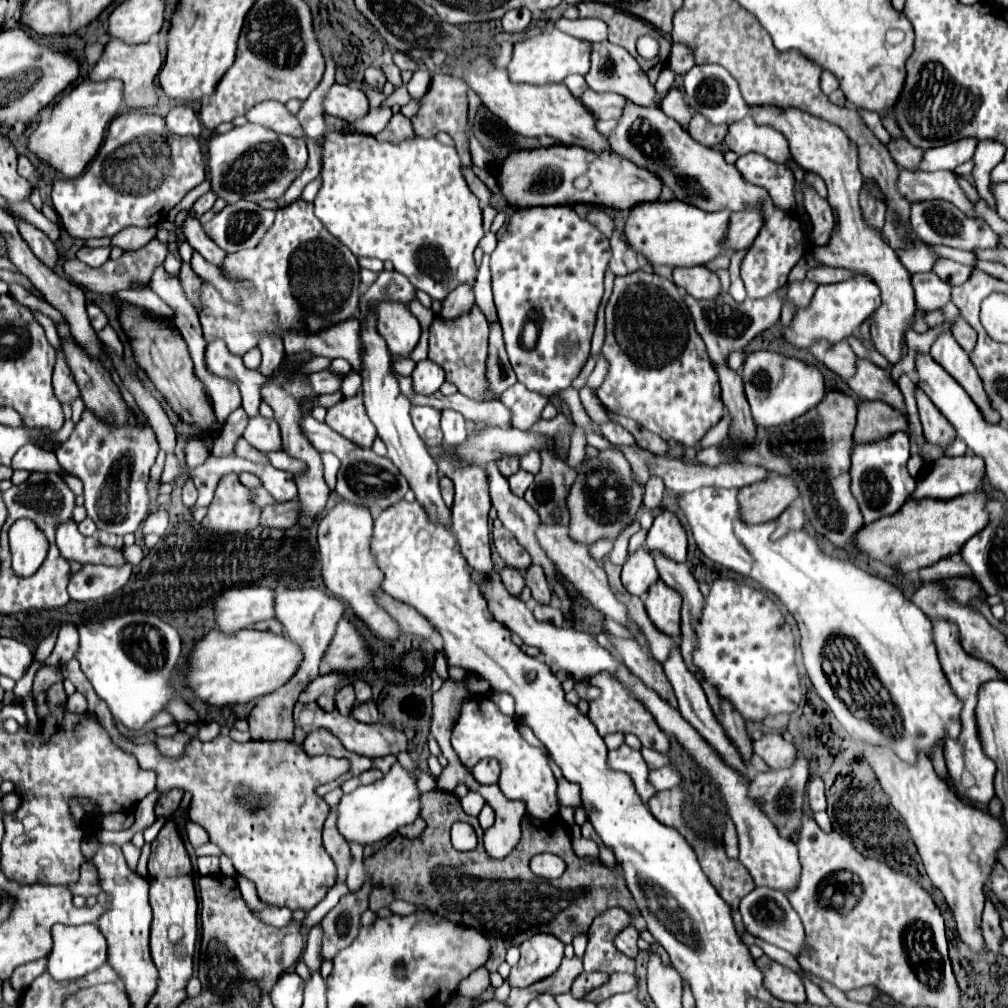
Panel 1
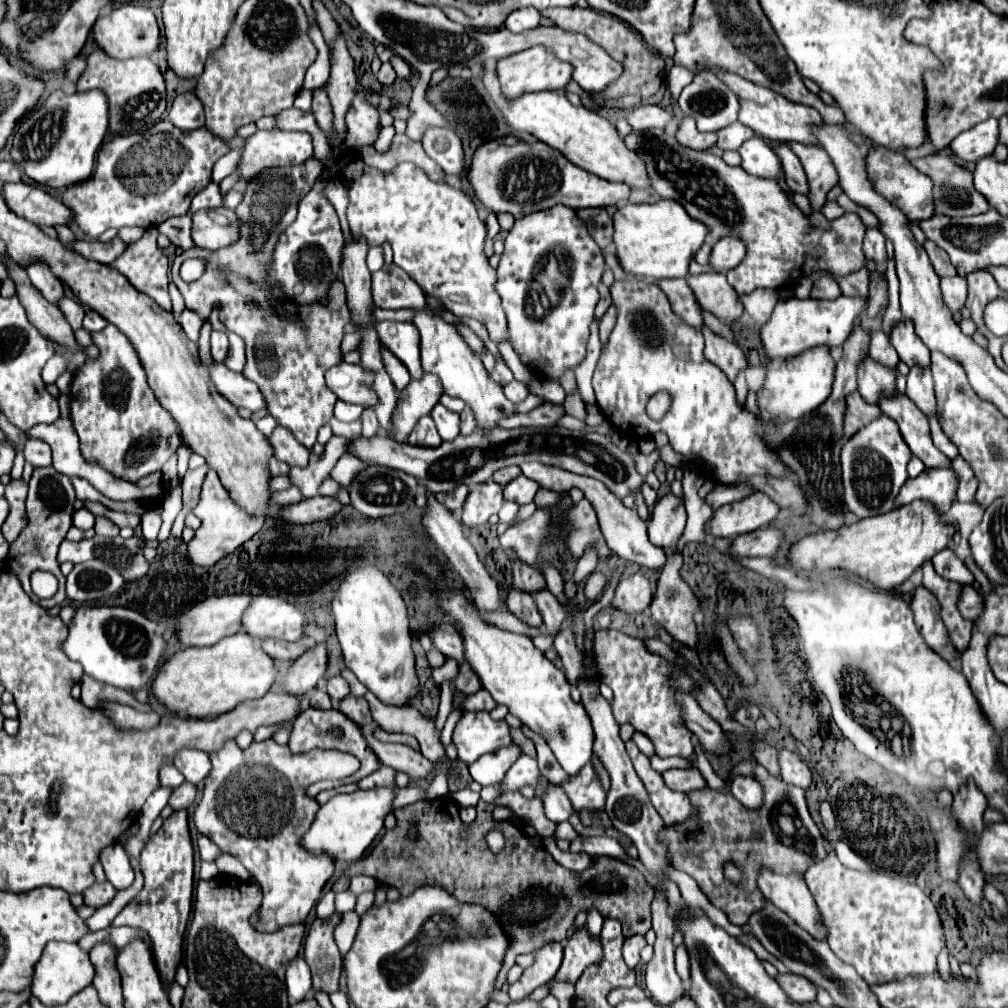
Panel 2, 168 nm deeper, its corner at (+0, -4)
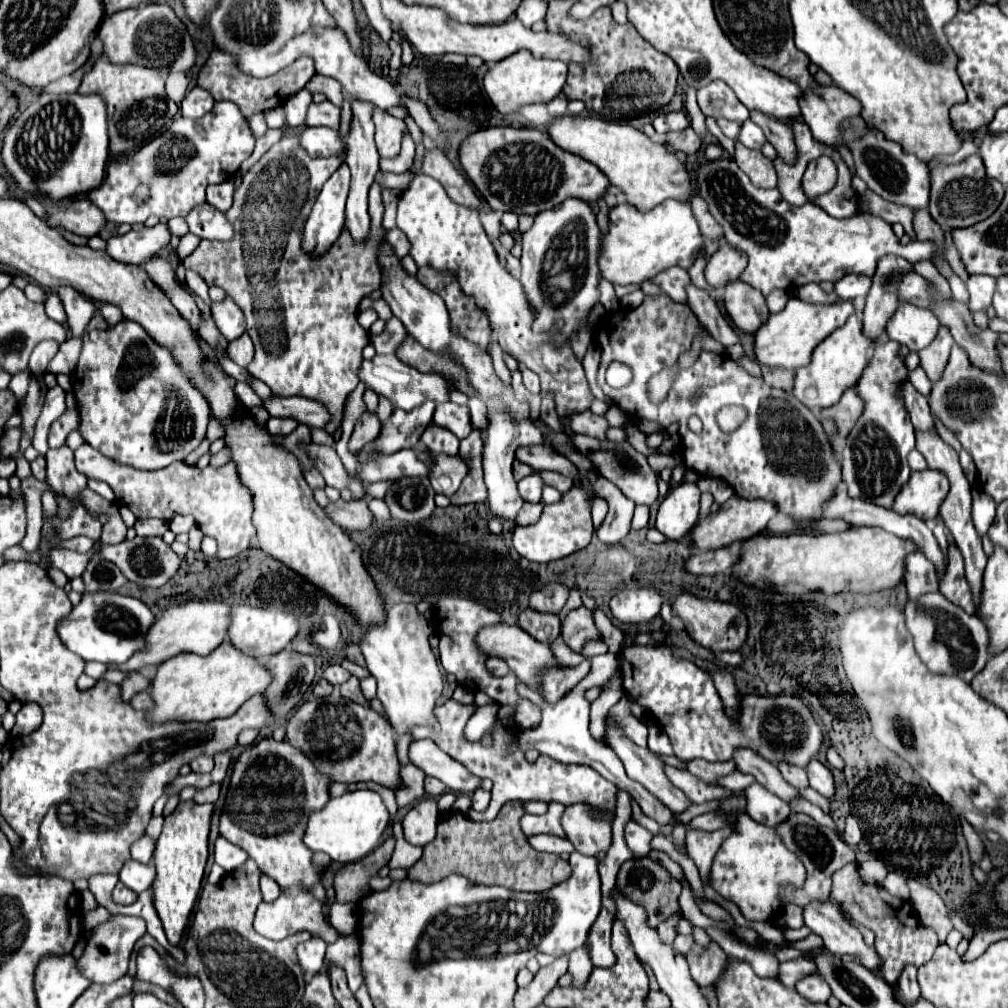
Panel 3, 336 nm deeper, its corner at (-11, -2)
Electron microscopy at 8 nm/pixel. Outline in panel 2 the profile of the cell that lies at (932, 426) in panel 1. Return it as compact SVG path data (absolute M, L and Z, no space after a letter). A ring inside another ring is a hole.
M910 369L906 395L916 403L916 407L930 419L936 417L936 395L934 395L934 381L930 371L916 371Z

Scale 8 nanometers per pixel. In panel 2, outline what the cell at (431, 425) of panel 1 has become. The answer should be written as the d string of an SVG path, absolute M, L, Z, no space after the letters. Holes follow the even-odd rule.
M422 415L418 419L418 423L414 425L410 437L408 437L408 443L412 445L426 445L426 447L438 447L442 443L438 431L436 431L436 425L432 421L430 415Z

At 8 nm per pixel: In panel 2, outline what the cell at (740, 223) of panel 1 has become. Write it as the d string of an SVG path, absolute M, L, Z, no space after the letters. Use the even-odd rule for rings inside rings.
M726 235L714 245L712 255L710 255L710 267L714 271L726 273L726 271L734 269L736 265L740 265L744 261L744 257L746 257L744 241L740 237Z

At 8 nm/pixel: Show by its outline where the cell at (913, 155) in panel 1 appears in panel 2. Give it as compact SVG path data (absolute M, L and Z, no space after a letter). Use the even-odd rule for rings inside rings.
M938 155L938 157L922 157L914 159L912 165L930 175L934 181L934 199L936 199L936 213L950 215L950 217L966 217L966 215L980 215L990 209L988 201L974 189L972 185L972 173L964 167L956 165L956 161L950 155Z

